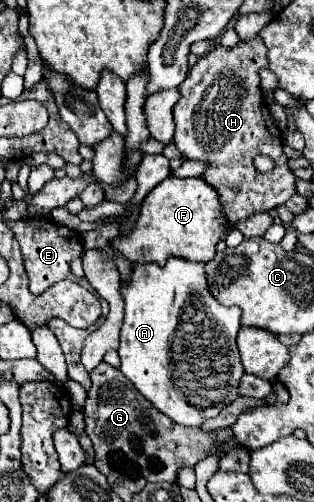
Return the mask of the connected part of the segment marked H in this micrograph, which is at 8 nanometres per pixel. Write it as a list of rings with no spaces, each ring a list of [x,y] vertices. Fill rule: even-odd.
[[[256,36],[254,40],[248,40],[244,44],[238,44],[234,48],[216,46],[210,54],[202,56],[188,72],[188,78],[178,86],[180,100],[174,104],[174,122],[176,122],[176,134],[174,134],[174,146],[186,160],[200,160],[206,164],[206,170],[202,178],[216,188],[220,204],[224,206],[224,218],[228,222],[228,228],[232,230],[236,222],[250,218],[252,214],[270,212],[274,206],[286,204],[288,198],[296,194],[296,178],[292,170],[288,168],[288,158],[284,158],[282,152],[282,132],[274,126],[266,98],[260,90],[260,76],[258,70],[268,66],[266,60],[266,48],[264,42]],[[258,154],[270,156],[274,160],[274,170],[262,174],[254,168],[254,158]]]

